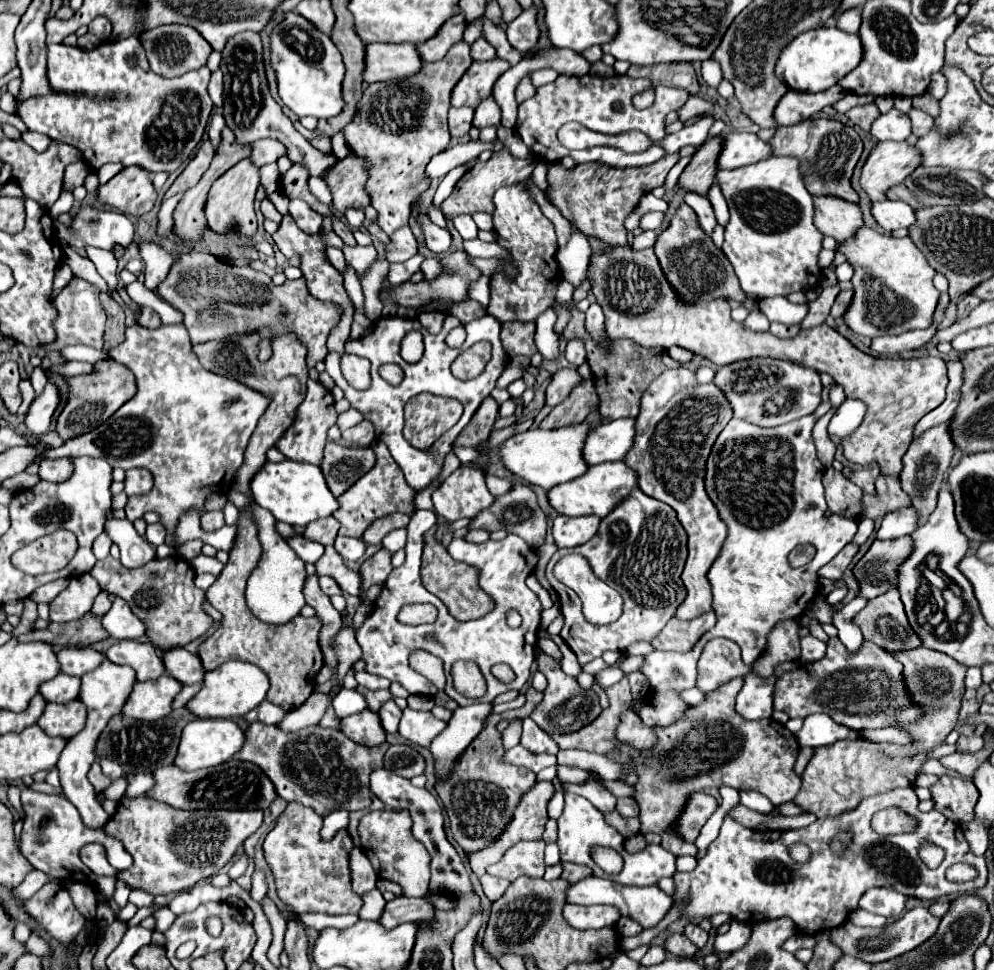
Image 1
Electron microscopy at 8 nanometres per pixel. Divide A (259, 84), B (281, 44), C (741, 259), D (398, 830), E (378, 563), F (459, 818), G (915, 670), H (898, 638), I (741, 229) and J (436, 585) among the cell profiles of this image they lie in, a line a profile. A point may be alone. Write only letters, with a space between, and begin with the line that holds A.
A
B
C I
D
E
F
G
H
J

